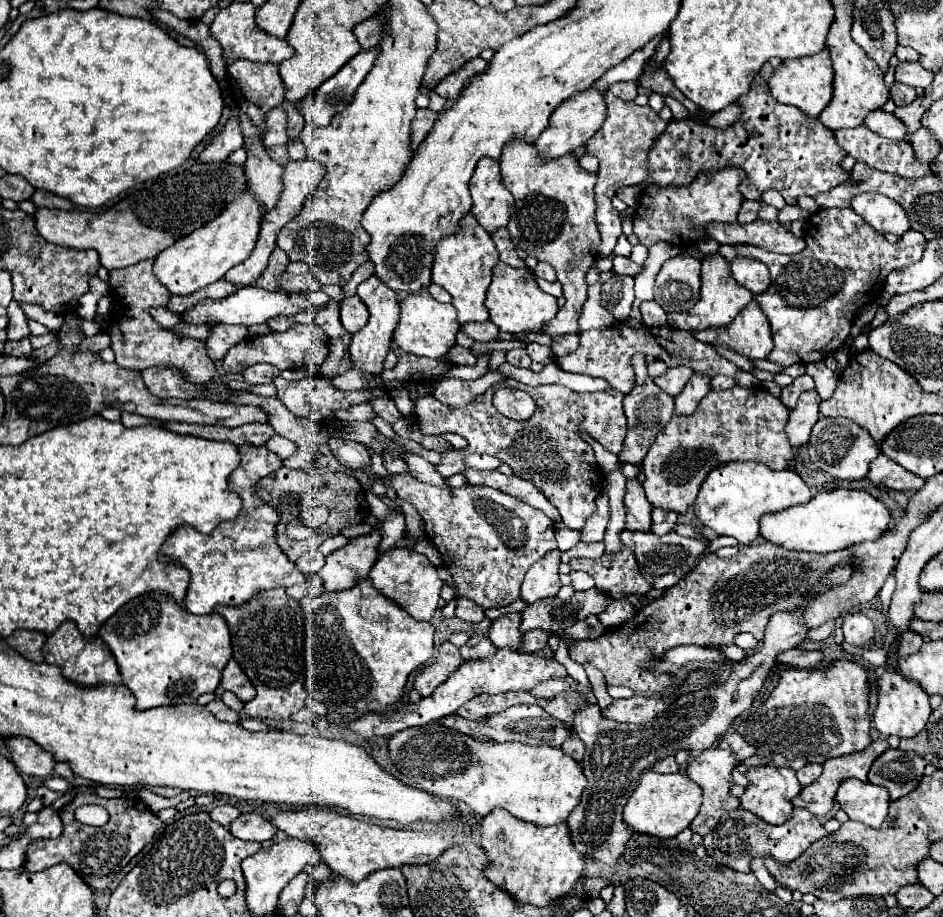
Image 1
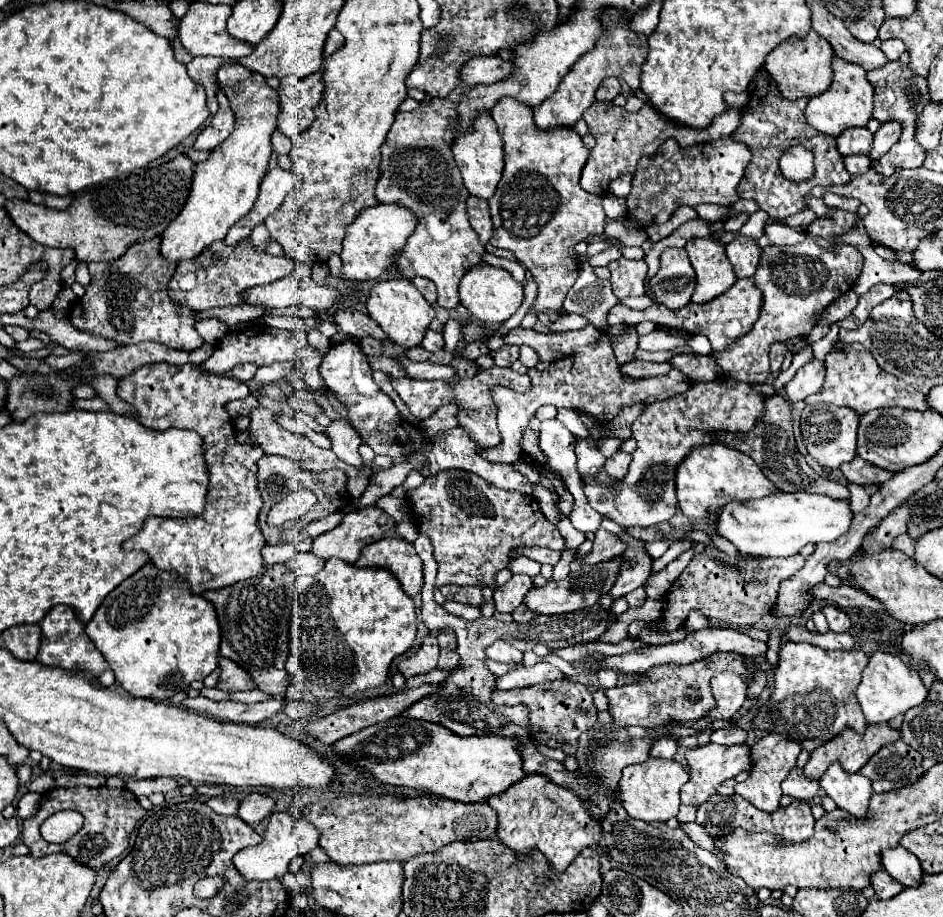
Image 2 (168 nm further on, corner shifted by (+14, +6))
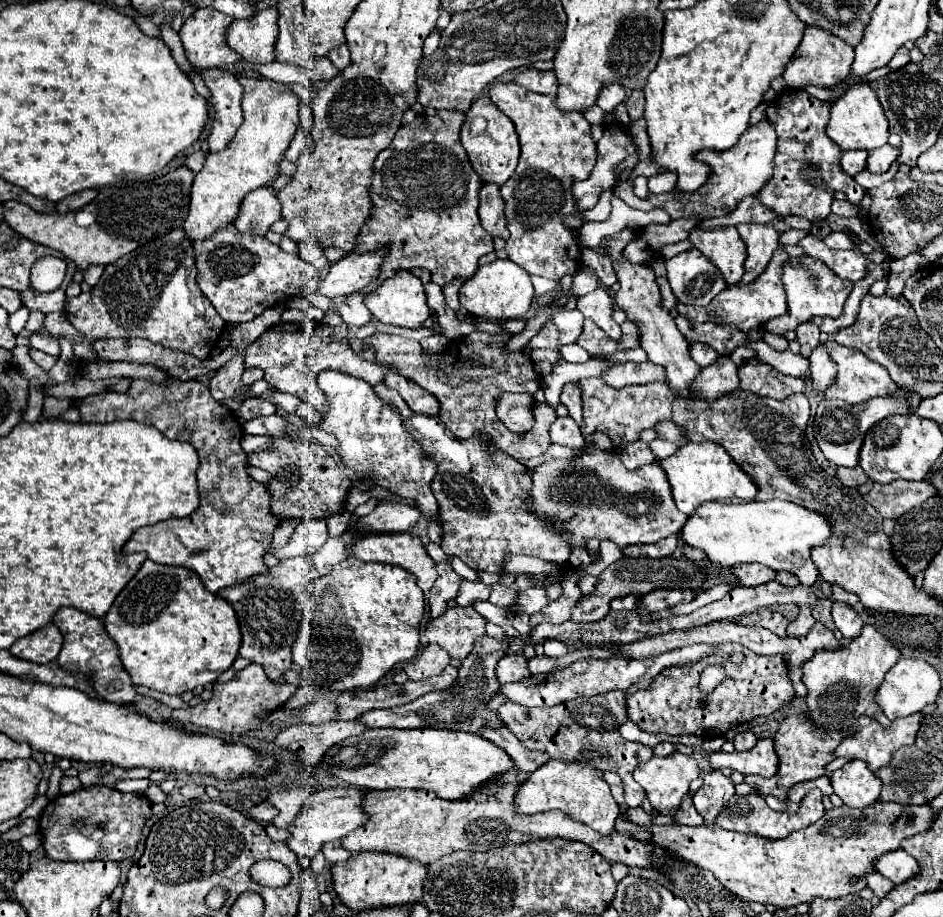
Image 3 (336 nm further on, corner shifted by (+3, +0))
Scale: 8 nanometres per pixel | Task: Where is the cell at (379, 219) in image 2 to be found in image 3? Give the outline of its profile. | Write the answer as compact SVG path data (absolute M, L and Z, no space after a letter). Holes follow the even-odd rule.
M349 253L337 263L331 265L329 273L319 281L317 293L323 297L341 297L351 295L365 285L369 285L373 279L379 277L381 261L385 259L385 253Z

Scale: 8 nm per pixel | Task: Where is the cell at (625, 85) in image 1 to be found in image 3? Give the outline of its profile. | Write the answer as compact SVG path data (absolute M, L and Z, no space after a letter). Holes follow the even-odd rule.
M613 83L613 85L605 85L601 91L599 91L599 97L597 97L597 107L601 107L603 111L613 111L619 103L625 101L625 91L621 85Z

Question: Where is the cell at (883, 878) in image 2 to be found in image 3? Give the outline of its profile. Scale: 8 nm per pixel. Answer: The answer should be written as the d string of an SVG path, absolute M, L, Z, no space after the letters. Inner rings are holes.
M867 873L867 887L881 899L881 897L885 897L895 885L893 885L889 879L881 877L879 873Z

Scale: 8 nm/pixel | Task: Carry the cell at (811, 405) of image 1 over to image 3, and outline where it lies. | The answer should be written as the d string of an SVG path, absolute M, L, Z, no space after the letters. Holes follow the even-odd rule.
M817 345L813 349L813 353L809 355L811 361L811 383L815 389L825 391L833 381L835 381L835 373L837 373L837 365L831 359L831 355L827 353L825 345Z

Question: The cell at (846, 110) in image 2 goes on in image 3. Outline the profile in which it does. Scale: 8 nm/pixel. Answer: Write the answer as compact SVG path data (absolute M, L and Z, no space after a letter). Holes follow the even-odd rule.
M865 83L855 85L843 97L839 97L839 101L831 107L831 121L827 125L827 135L841 151L857 151L857 149L871 151L887 143L889 125L877 95L875 91L871 91L869 85Z

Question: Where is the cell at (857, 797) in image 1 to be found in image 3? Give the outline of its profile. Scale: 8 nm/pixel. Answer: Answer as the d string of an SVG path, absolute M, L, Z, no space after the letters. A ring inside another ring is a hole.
M849 761L849 763L845 763L841 769L831 773L831 785L833 785L835 793L841 797L841 801L847 807L859 807L859 809L873 805L879 799L879 793L881 793L881 781L879 781L879 777L875 773L871 773L867 769L865 761Z

